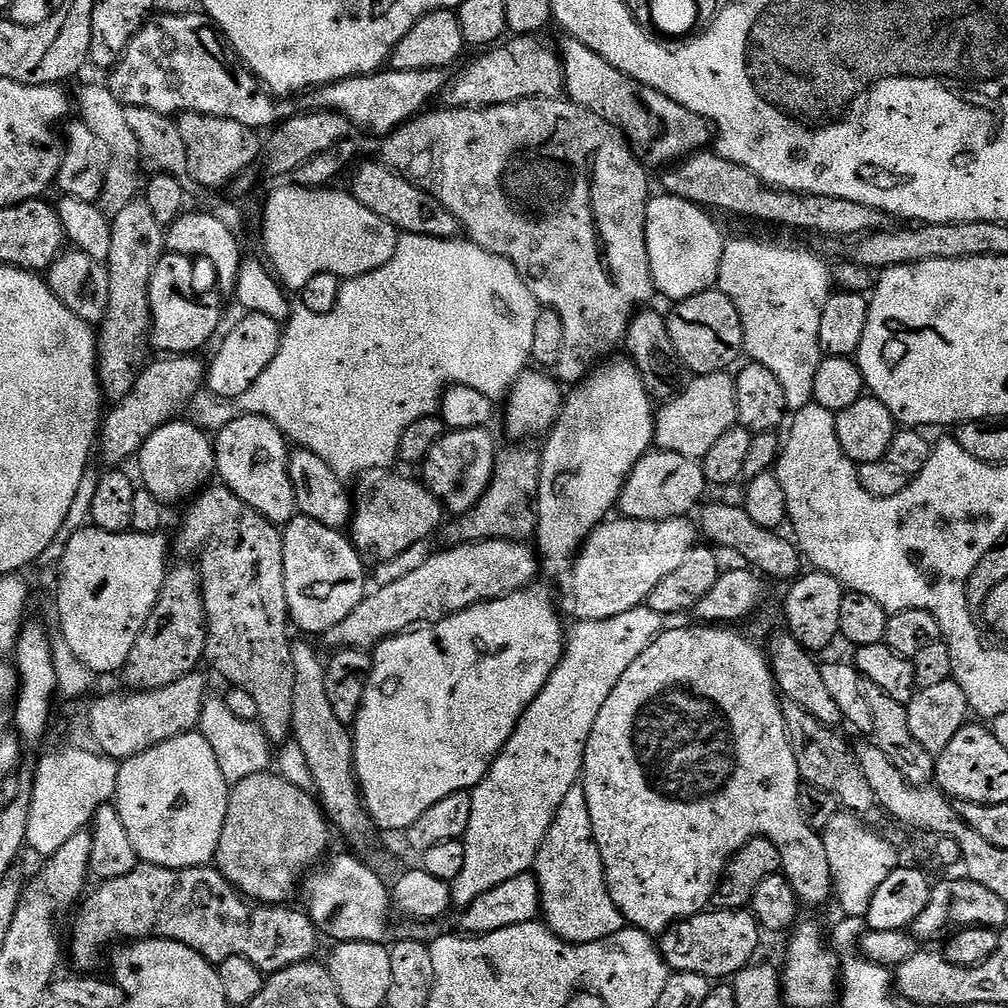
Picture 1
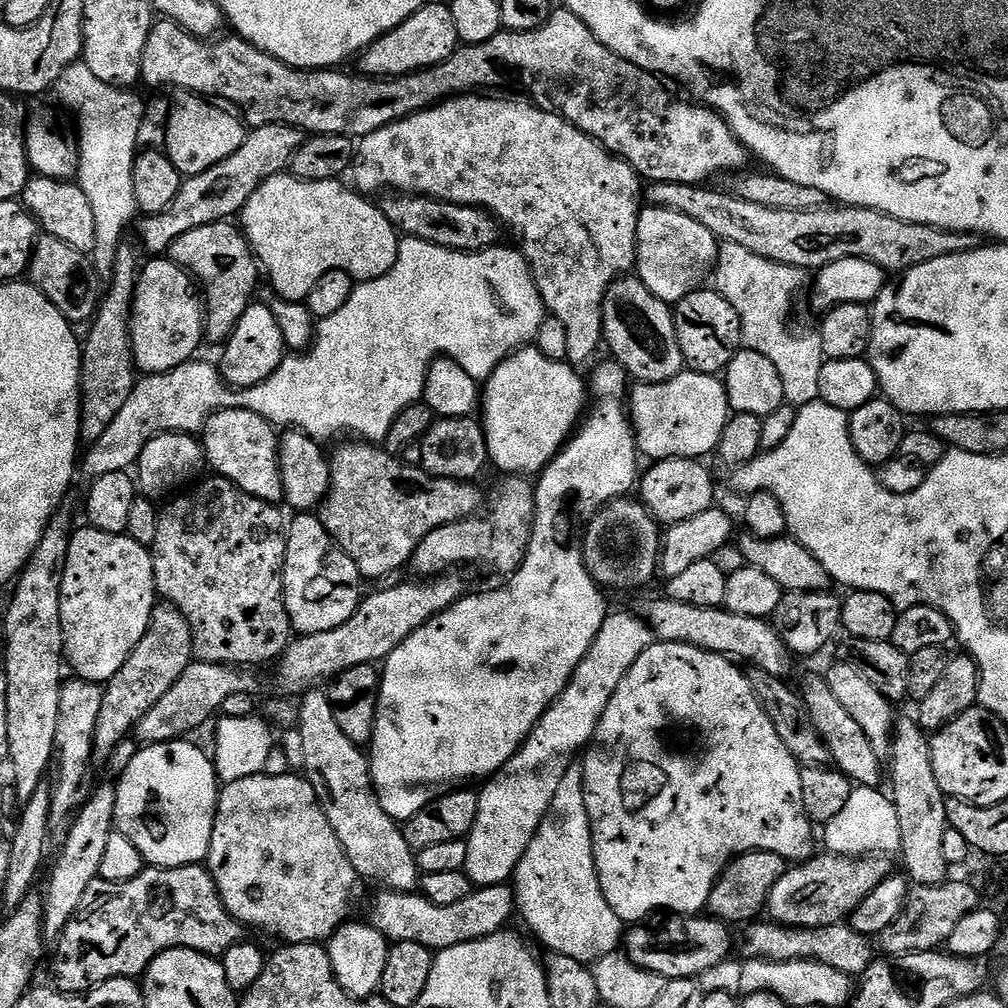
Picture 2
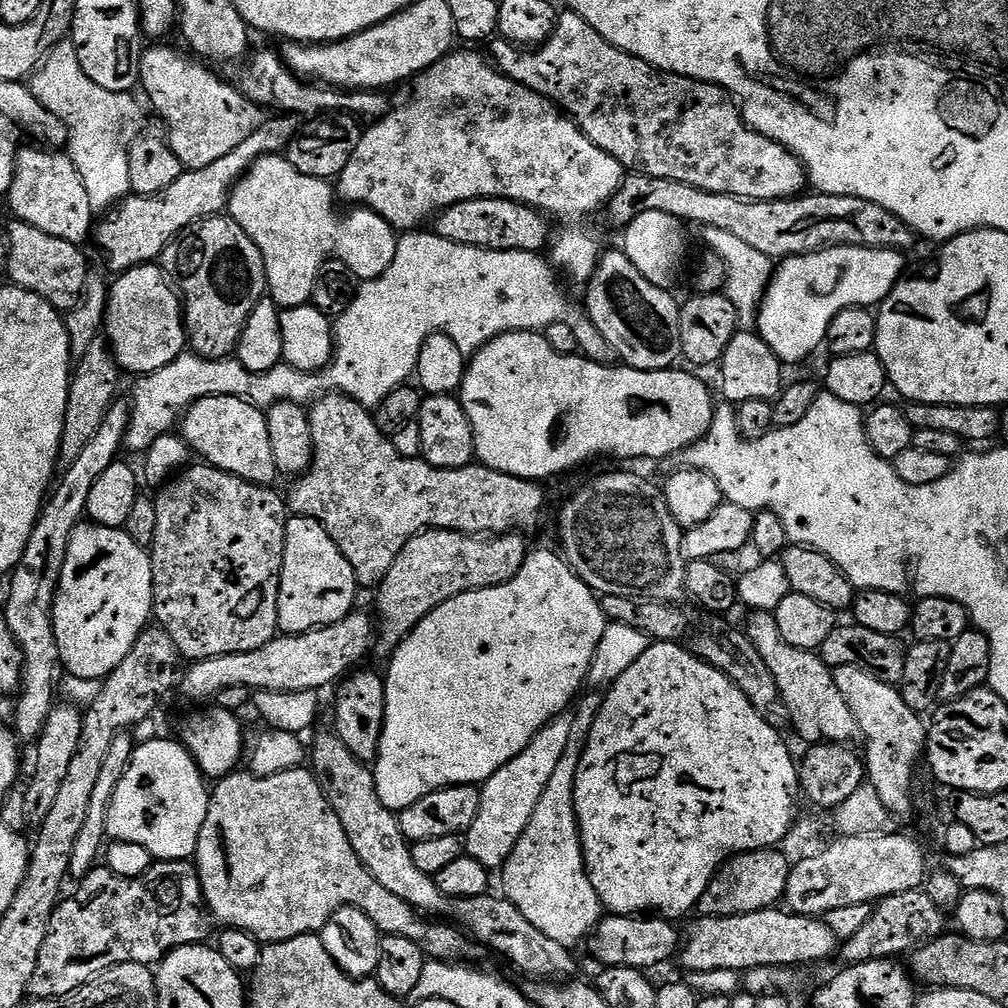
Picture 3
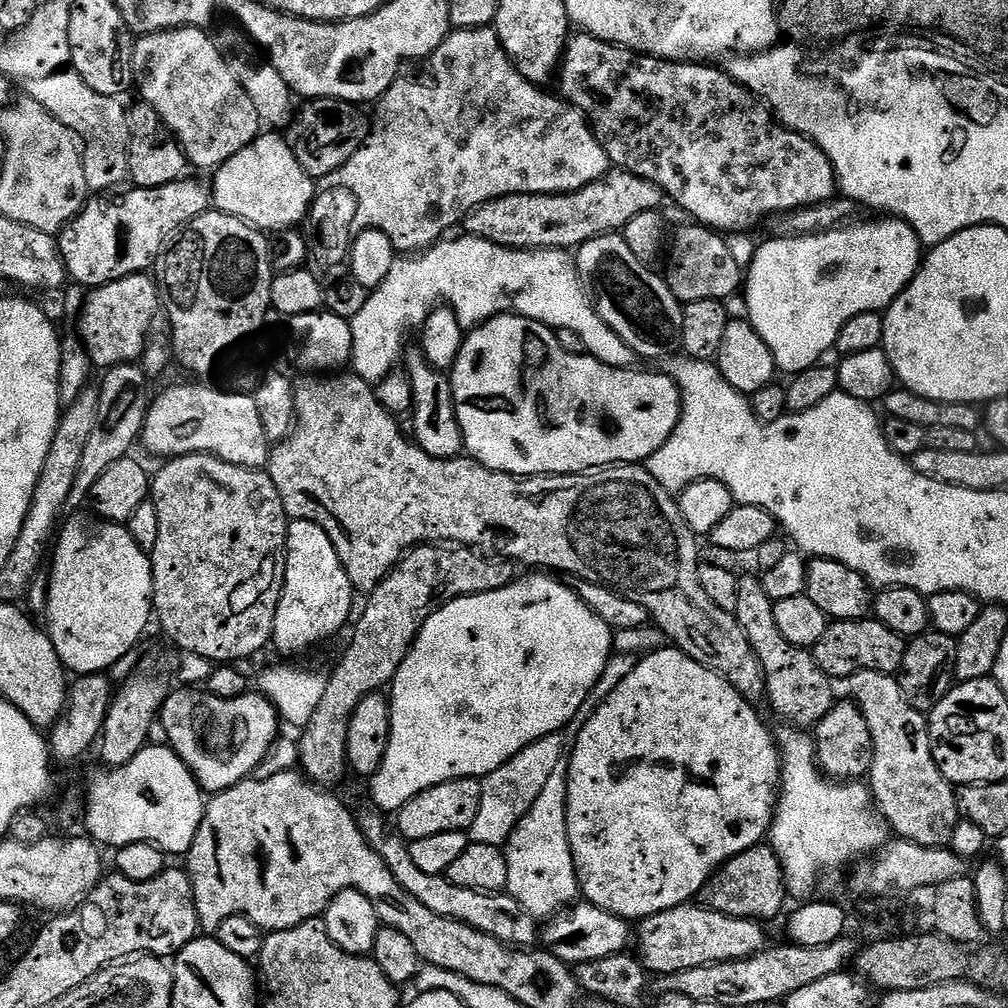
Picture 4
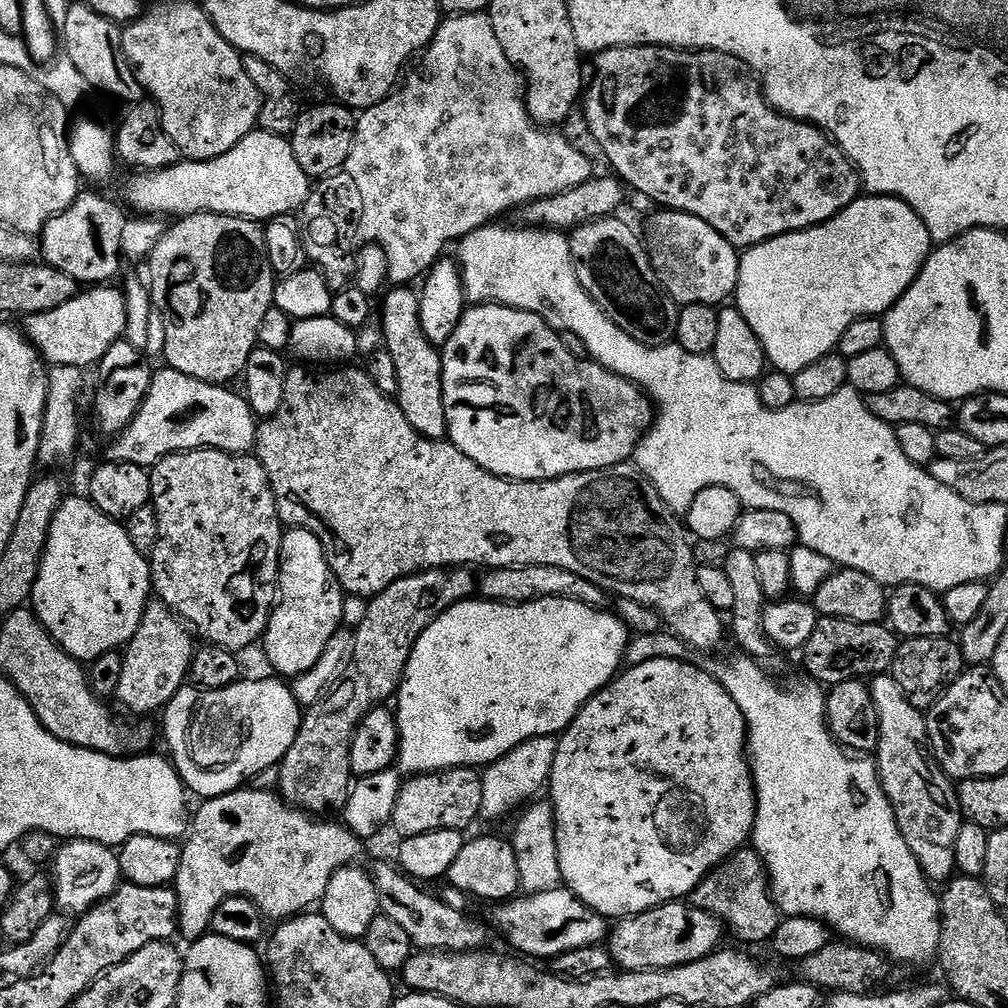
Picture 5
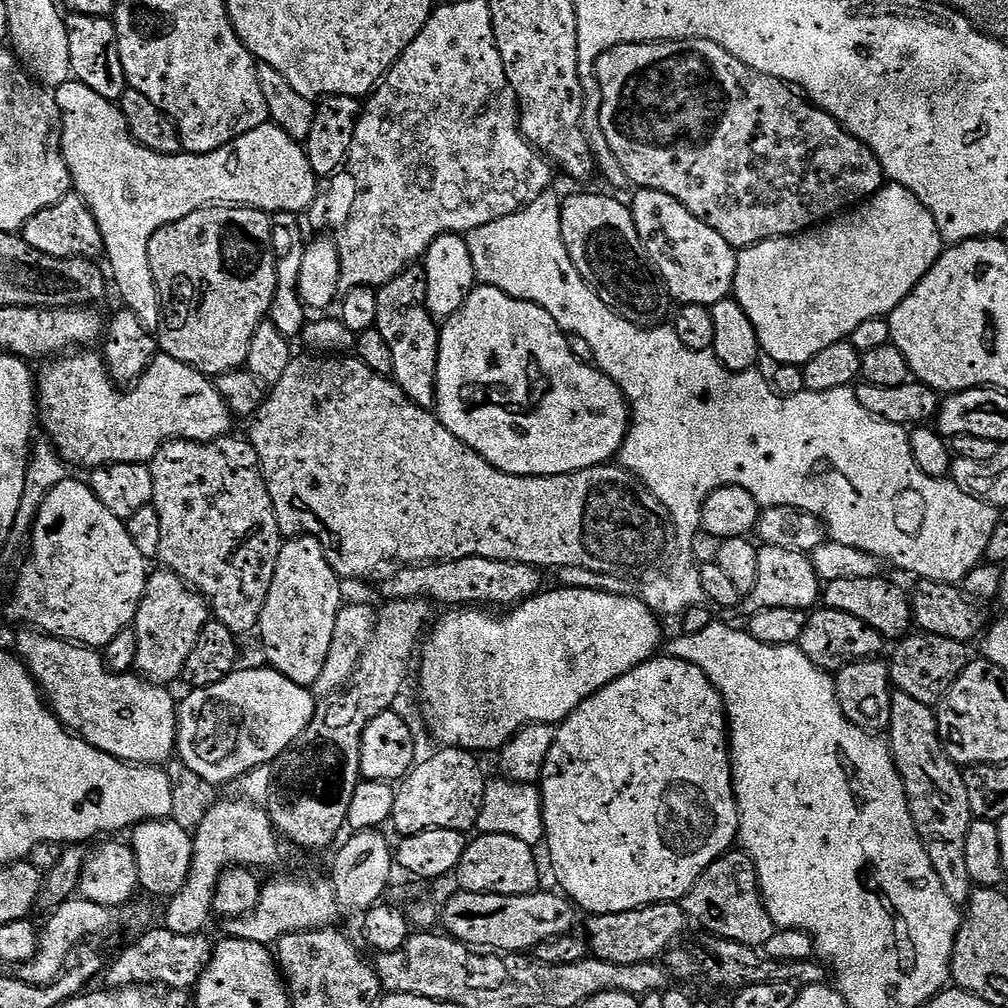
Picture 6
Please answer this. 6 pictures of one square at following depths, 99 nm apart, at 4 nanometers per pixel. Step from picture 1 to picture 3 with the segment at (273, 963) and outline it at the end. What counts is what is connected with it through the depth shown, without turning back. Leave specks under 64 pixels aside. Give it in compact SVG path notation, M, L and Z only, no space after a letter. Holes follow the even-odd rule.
M162 860L153 863L138 878L115 876L106 866L93 867L91 873L79 881L80 889L72 897L61 899L49 924L49 933L38 954L37 969L32 984L44 998L71 996L73 992L91 984L116 964L159 965L168 953L187 944L202 944L209 938L210 913L200 889L195 863L187 860Z

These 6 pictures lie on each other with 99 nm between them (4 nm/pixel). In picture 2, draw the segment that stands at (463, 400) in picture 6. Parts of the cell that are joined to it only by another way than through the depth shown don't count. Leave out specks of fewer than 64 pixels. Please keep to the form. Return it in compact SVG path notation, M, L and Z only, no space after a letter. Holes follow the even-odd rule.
M525 346L498 365L482 384L482 423L486 434L488 459L504 474L539 474L572 439L590 400L586 380L567 362L554 362L534 346ZM685 370L679 372L670 382L657 384L637 383L626 400L626 411L632 422L636 447L641 457L649 456L649 461L686 458L694 460L715 453L720 446L722 430L726 426L730 409L724 381L719 375L707 376L705 372Z

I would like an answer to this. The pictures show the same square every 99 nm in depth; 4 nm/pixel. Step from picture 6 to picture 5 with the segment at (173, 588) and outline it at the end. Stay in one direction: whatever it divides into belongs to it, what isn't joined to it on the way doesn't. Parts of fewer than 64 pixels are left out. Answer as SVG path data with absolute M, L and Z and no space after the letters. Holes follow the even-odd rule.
M159 602L149 603L142 614L142 622L134 634L134 638L129 640L123 649L122 655L122 682L118 682L118 690L115 699L121 700L132 712L137 712L137 717L144 718L147 712L159 713L168 707L168 703L174 698L178 689L185 687L192 671L192 657L194 655L193 633L189 625L185 624L176 613L171 612L166 605Z

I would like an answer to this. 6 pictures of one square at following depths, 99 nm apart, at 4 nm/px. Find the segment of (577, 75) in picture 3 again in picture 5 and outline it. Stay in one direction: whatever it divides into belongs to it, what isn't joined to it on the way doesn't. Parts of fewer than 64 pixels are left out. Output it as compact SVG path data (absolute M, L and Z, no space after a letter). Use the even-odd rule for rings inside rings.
M638 44L634 48L611 48L595 53L593 60L596 61L592 64L592 72L590 68L590 83L582 96L582 108L584 104L588 128L592 131L597 146L604 151L605 158L612 163L611 171L631 191L633 188L634 191L641 192L661 209L685 212L694 214L694 218L702 218L702 222L714 226L714 230L718 230L718 234L722 234L722 238L729 240L737 250L747 250L756 244L784 236L787 232L805 232L807 228L834 218L861 195L859 171L836 141L815 124L805 124L802 120L794 120L783 112L777 112L768 103L761 81L733 56L687 48L663 48L660 44Z

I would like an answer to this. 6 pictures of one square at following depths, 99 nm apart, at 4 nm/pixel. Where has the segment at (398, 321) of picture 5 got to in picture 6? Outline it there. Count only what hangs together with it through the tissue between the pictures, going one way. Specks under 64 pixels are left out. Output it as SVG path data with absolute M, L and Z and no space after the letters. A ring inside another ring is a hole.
M423 267L405 268L389 284L381 286L376 297L378 318L375 327L390 346L394 361L391 379L395 380L410 402L414 402L419 408L435 409L440 328L426 306L426 278Z

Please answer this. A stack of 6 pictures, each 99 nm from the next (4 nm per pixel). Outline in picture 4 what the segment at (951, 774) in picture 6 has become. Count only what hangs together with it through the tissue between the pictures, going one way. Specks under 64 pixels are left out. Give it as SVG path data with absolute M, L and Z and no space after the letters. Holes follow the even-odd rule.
M862 670L847 677L846 684L872 735L874 762L870 791L881 816L899 839L909 840L923 848L947 849L962 817L953 785L948 783L934 762L928 716L914 710L914 706L902 698L902 686L895 675Z

